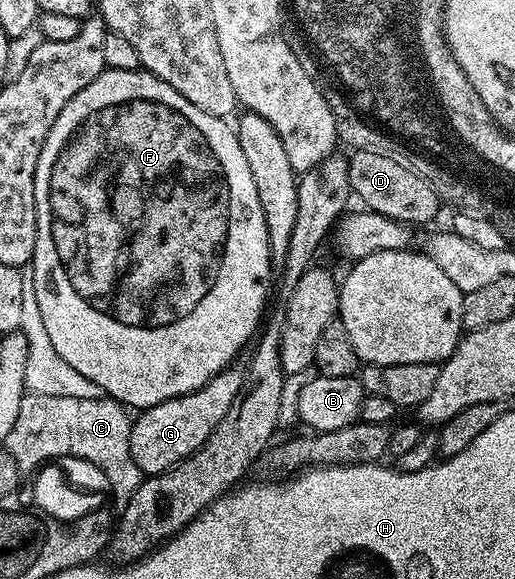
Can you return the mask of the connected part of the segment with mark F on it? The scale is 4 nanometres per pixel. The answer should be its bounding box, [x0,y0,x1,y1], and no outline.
[32,68,272,411]

